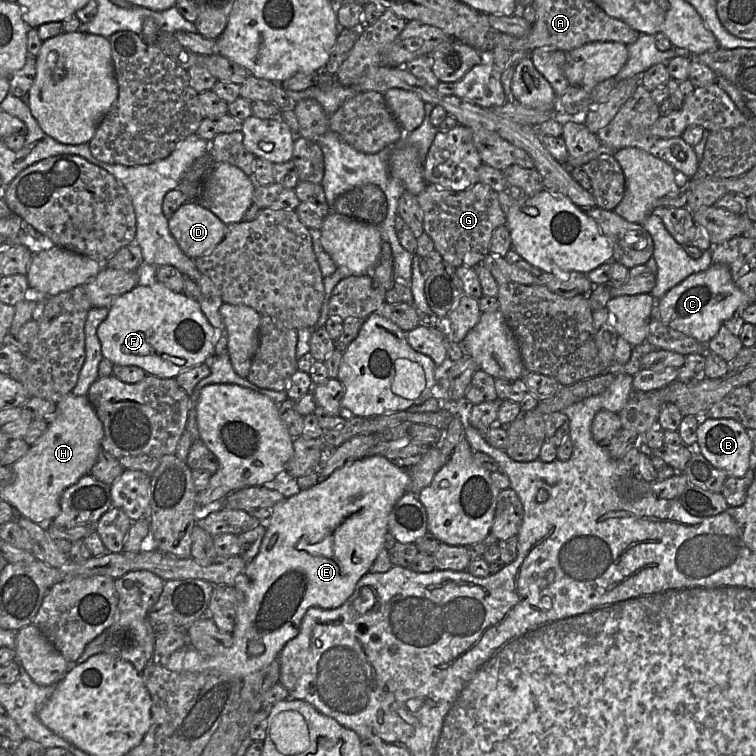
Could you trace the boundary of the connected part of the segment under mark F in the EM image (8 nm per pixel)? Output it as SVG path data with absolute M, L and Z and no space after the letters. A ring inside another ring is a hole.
M158 281L150 286L136 285L119 296L110 306L106 319L98 326L97 336L103 358L113 365L138 366L147 375L160 378L176 378L182 371L203 364L214 356L214 328L201 311L199 302L189 299L183 292L173 292Z

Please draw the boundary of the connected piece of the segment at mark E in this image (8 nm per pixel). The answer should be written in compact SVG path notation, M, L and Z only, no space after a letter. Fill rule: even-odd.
M365 456L361 459L346 463L343 467L334 471L327 479L310 488L302 489L297 494L289 498L285 498L281 502L277 503L273 507L271 516L266 522L266 532L262 539L258 554L252 561L247 563L246 568L237 578L234 585L237 597L237 613L236 624L232 633L234 639L233 645L223 653L216 656L205 655L195 648L187 646L174 652L168 657L163 657L160 664L168 670L176 672L232 675L240 679L267 667L275 659L279 658L279 655L286 643L299 634L302 619L309 608L317 607L325 610L336 609L343 605L353 594L358 581L370 571L370 568L375 562L378 554L383 549L384 540L388 532L389 515L397 501L405 493L409 492L409 485L410 476L408 469L398 467L383 456Z

